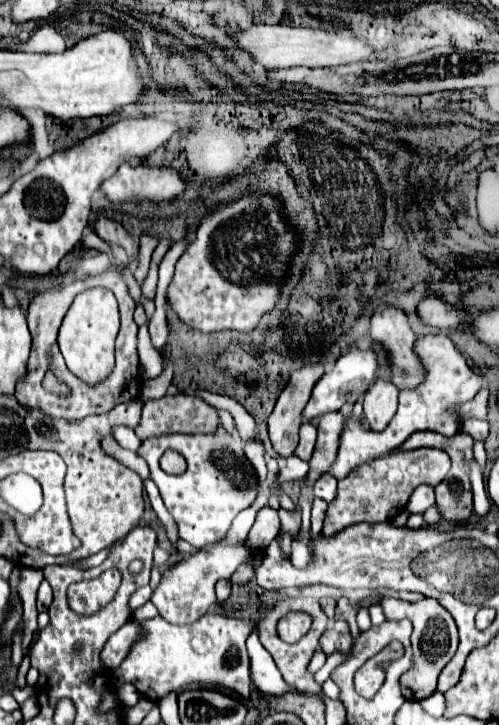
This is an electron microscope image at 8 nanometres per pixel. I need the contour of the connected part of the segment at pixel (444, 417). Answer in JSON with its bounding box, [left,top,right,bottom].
[327,334,483,480]

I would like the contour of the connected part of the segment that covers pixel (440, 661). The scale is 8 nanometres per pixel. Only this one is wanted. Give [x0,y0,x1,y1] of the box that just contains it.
[379,596,459,702]

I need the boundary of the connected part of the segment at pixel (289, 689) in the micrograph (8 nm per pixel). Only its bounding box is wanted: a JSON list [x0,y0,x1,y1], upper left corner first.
[247,634,301,696]

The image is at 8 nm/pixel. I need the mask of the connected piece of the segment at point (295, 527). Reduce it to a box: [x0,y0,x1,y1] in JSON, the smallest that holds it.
[279,508,301,538]

